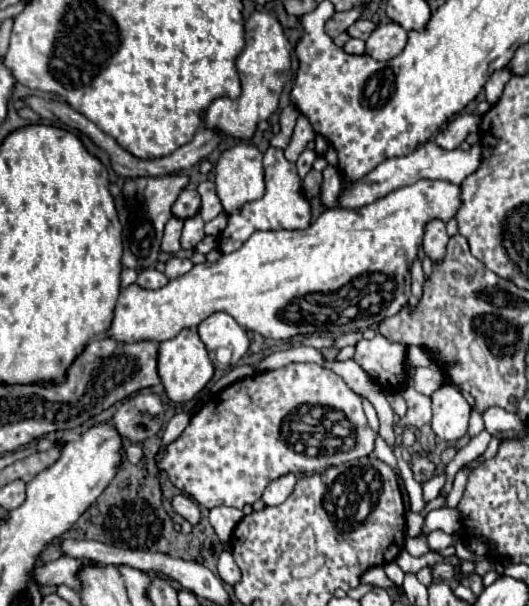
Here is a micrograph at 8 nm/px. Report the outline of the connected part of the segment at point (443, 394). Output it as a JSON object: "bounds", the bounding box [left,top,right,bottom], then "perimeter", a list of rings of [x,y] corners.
{"bounds":[431,384,471,442],"perimeter":[[[443,384],[431,396],[431,428],[433,432],[447,442],[455,442],[467,434],[471,406],[465,396],[451,384]]]}

